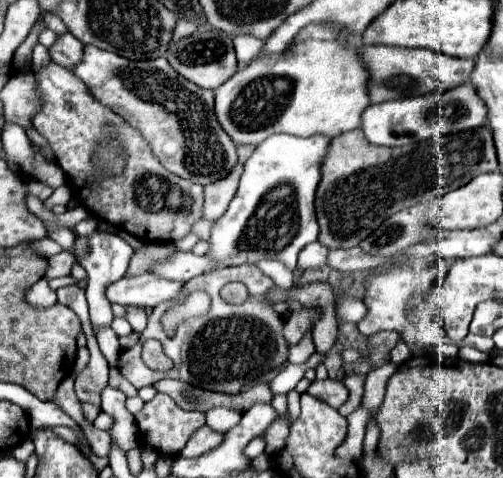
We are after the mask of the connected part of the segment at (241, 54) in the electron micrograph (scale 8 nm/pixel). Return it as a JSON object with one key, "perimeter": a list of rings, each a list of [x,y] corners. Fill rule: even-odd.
{"perimeter":[[[235,36],[233,44],[235,44],[237,60],[241,60],[241,62],[253,60],[263,48],[263,42],[259,38],[253,38],[253,36]]]}

